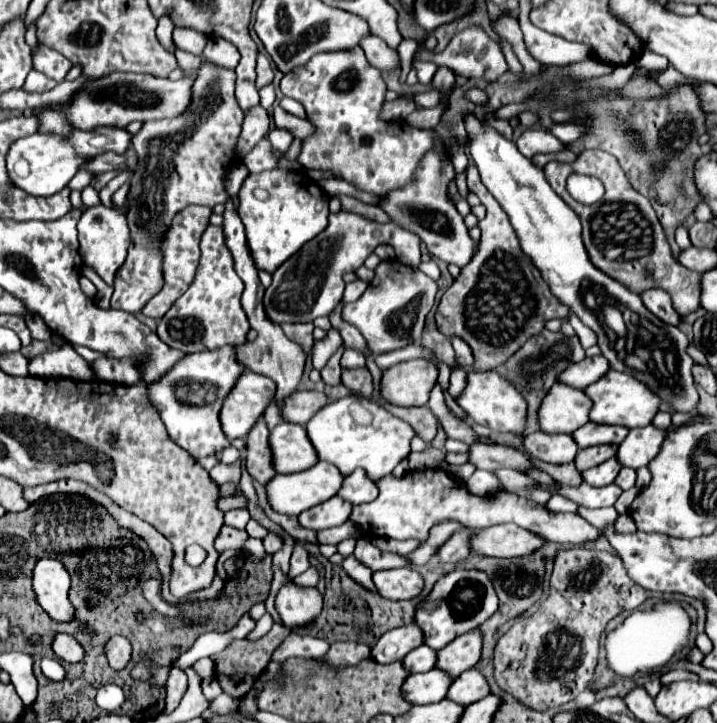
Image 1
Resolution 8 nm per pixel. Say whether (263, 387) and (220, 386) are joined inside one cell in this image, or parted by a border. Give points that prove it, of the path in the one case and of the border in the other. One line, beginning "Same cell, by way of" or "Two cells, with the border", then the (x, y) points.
Two cells, with the border (232, 441), (222, 431), (220, 411), (224, 407), (224, 401), (228, 399), (228, 395), (236, 387), (237, 382), (246, 369)

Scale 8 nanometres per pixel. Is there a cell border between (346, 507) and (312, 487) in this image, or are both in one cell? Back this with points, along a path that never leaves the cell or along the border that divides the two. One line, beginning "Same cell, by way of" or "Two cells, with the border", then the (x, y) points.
Two cells, with the border (298, 517), (301, 512), (313, 508), (313, 506), (318, 506), (330, 500), (333, 496), (338, 495)

